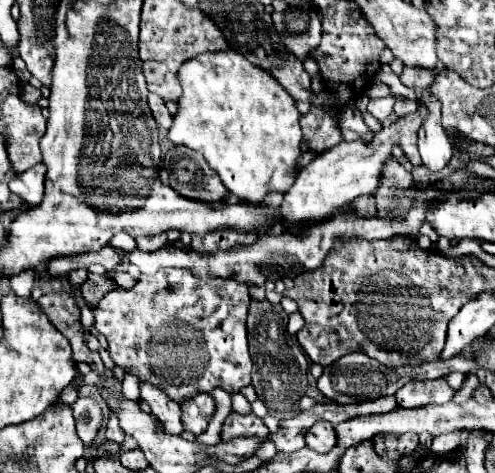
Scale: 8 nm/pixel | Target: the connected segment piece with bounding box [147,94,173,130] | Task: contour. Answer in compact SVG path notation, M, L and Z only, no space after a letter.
M149 94L149 100L147 100L147 102L149 102L149 108L151 108L157 124L159 124L161 128L169 130L169 128L171 128L171 122L173 122L173 116L169 114L165 102L163 102L157 94Z

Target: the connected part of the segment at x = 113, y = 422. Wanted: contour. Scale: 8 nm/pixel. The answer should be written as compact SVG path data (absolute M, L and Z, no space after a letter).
M111 412L111 414L107 416L107 428L105 428L105 436L107 436L109 440L115 440L115 442L123 444L123 432L121 432L121 426L119 426L119 420L117 420L115 412Z

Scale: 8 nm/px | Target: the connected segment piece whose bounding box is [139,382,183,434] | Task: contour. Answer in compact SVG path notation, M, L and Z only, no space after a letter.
M139 382L141 388L141 400L145 400L151 406L151 412L163 422L165 432L169 434L181 434L183 426L181 426L181 410L179 404L173 402L165 392L161 392L161 388L155 388L149 382Z

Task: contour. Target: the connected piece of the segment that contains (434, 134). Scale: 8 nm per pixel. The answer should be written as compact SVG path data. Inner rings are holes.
M429 90L423 92L421 102L429 108L429 118L423 122L419 132L419 154L423 166L431 172L441 172L451 164L453 148L441 126L441 104L431 96Z

